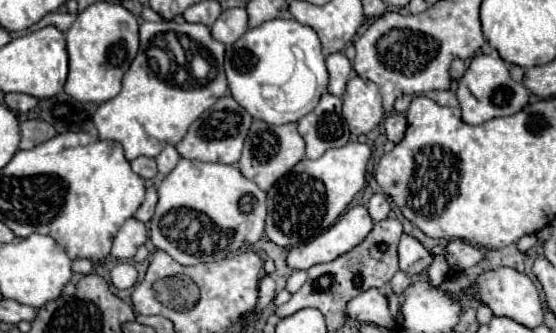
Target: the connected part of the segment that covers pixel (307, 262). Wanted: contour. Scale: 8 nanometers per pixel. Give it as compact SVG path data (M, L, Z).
M364 205L350 207L330 229L320 233L306 245L294 247L288 253L288 267L292 269L310 269L318 263L334 261L336 257L354 249L374 227Z

